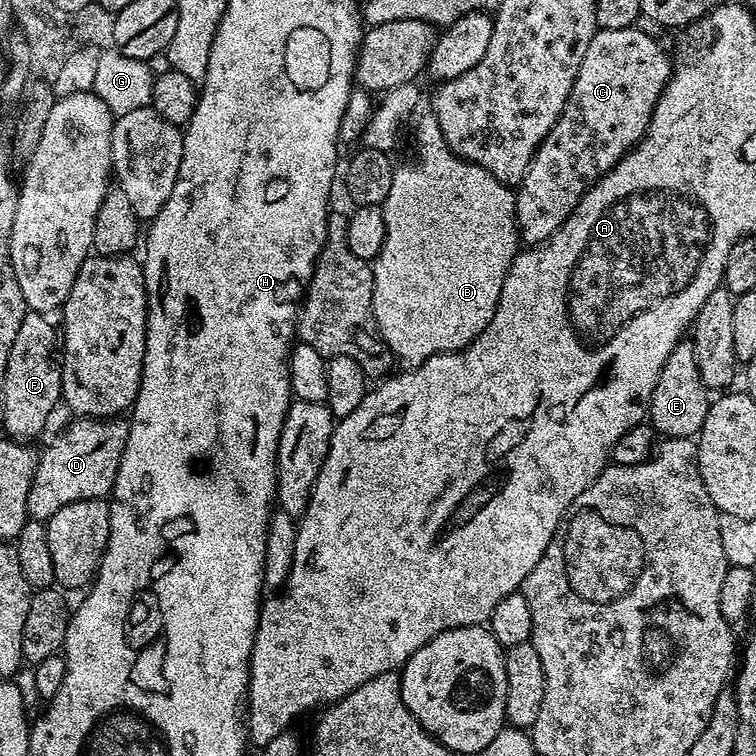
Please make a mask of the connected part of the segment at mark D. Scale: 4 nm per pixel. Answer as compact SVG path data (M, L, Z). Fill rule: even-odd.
M76 418L73 424L61 436L56 436L48 444L48 449L39 455L36 463L36 474L32 479L28 514L33 520L48 521L62 506L70 506L70 502L98 500L107 497L118 478L122 454L128 441L127 423L120 418Z

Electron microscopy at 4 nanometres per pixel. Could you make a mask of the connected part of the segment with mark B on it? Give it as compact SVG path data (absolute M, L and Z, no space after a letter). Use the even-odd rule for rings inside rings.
M425 114L417 122L416 140L420 143L416 148L416 161L413 164L399 165L396 168L394 182L390 186L390 194L384 199L382 207L386 218L386 242L372 264L372 277L374 278L372 309L376 319L376 331L380 333L381 340L387 344L393 357L399 363L401 360L408 368L417 368L419 364L426 362L431 356L437 356L443 352L461 351L486 330L486 326L494 318L498 298L502 294L502 286L506 282L508 271L518 251L516 198L513 189L509 185L498 182L498 178L494 178L482 166L471 164L468 160L453 154L442 138L442 130L438 126L435 116Z

